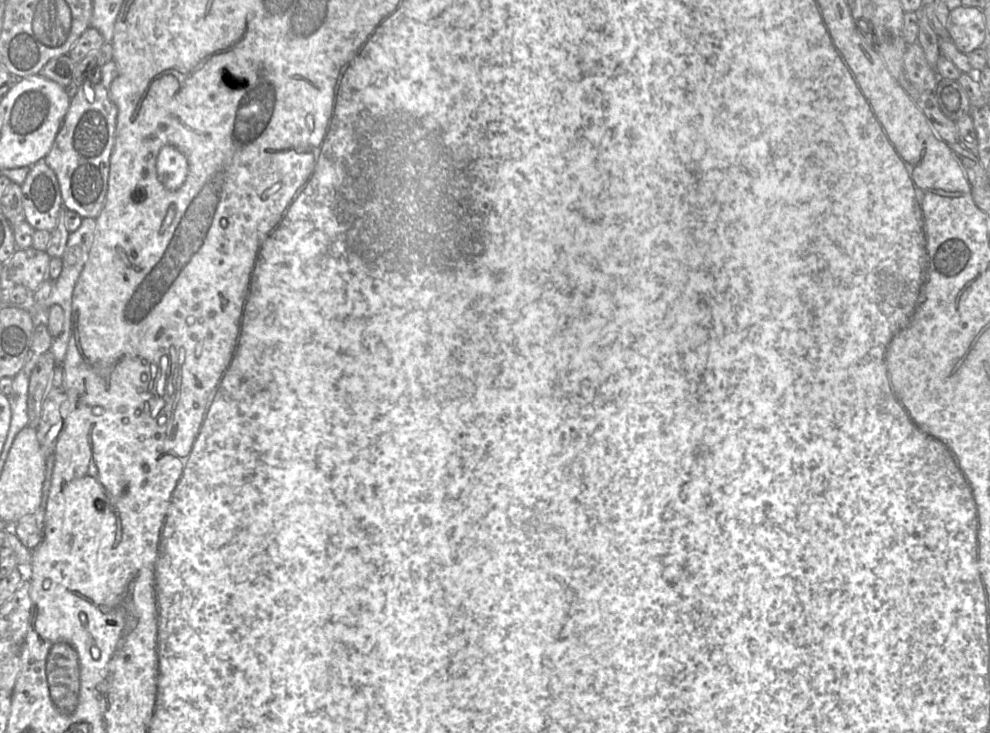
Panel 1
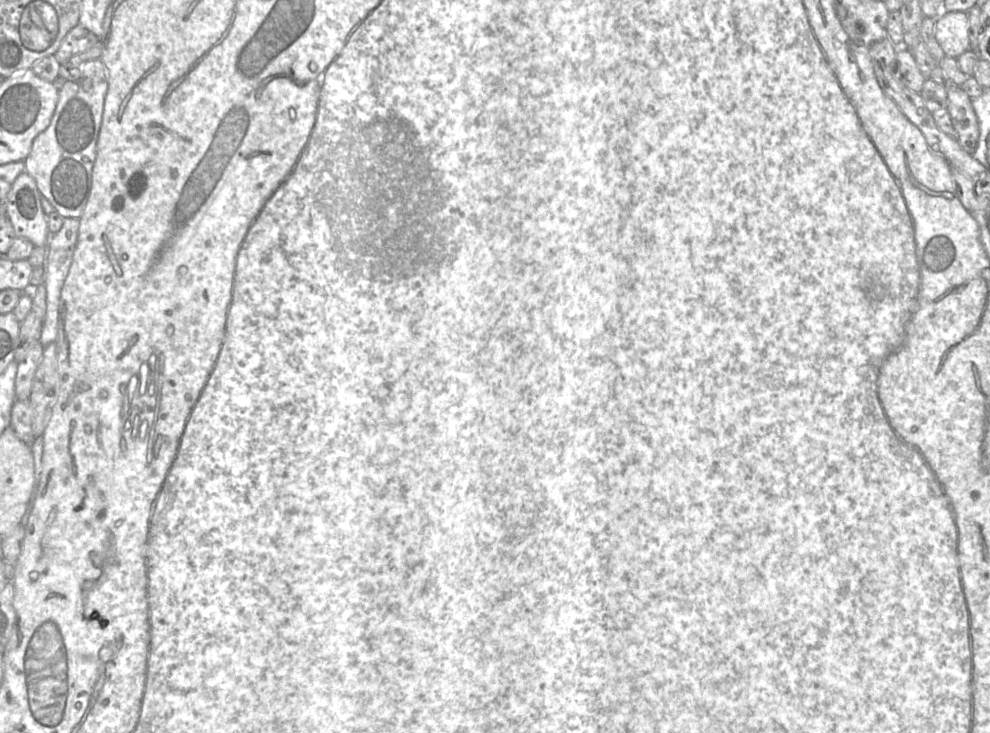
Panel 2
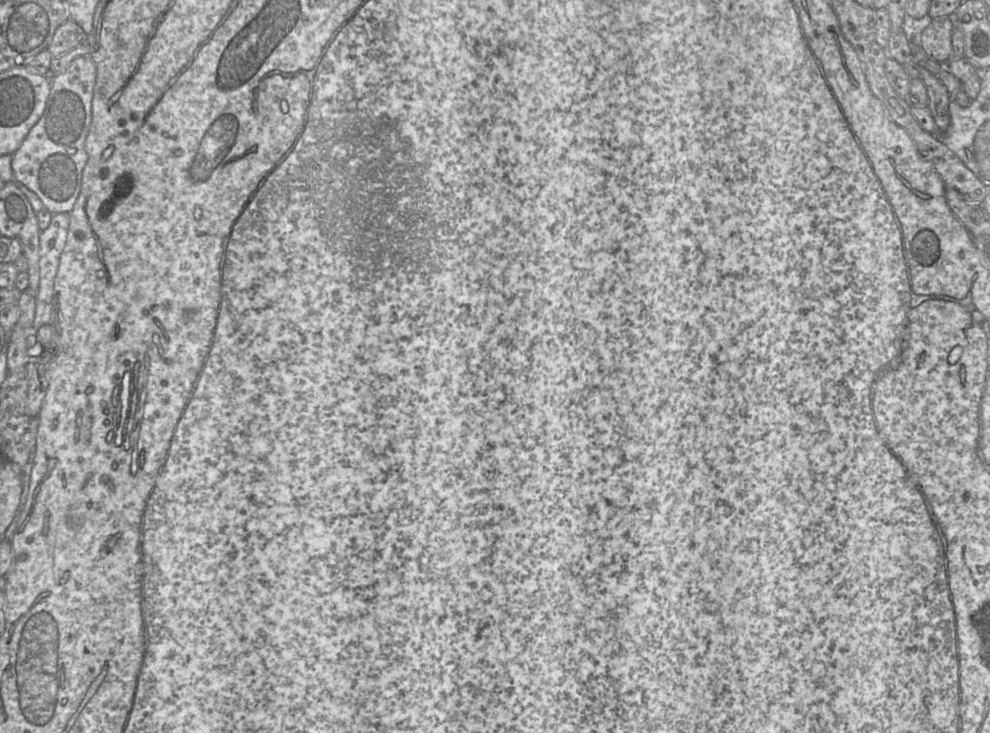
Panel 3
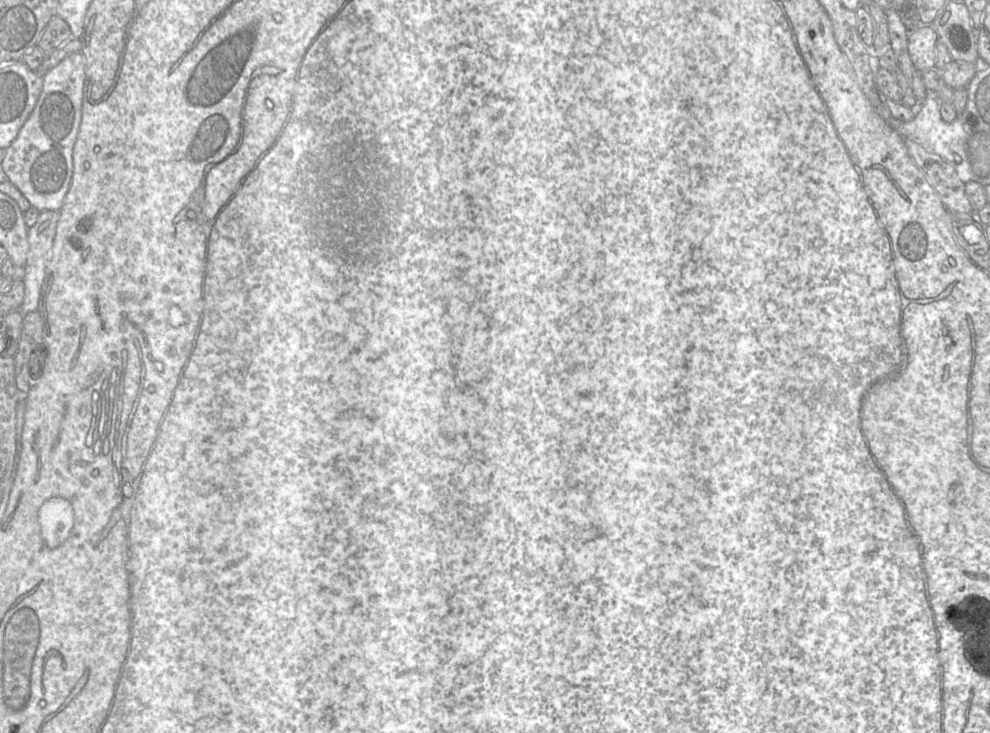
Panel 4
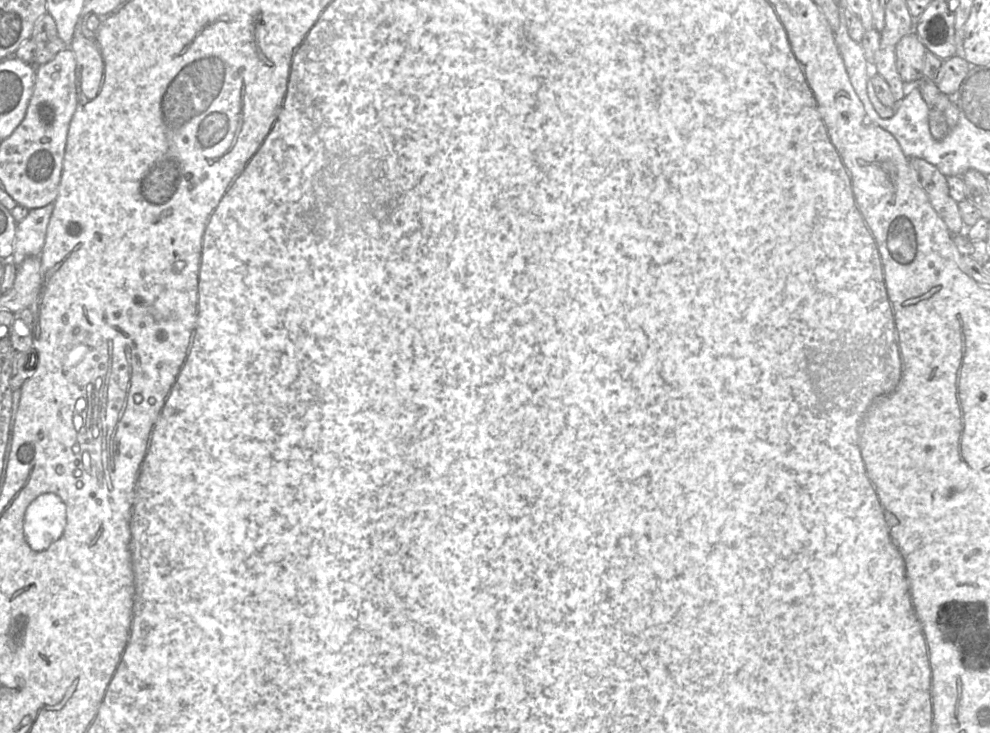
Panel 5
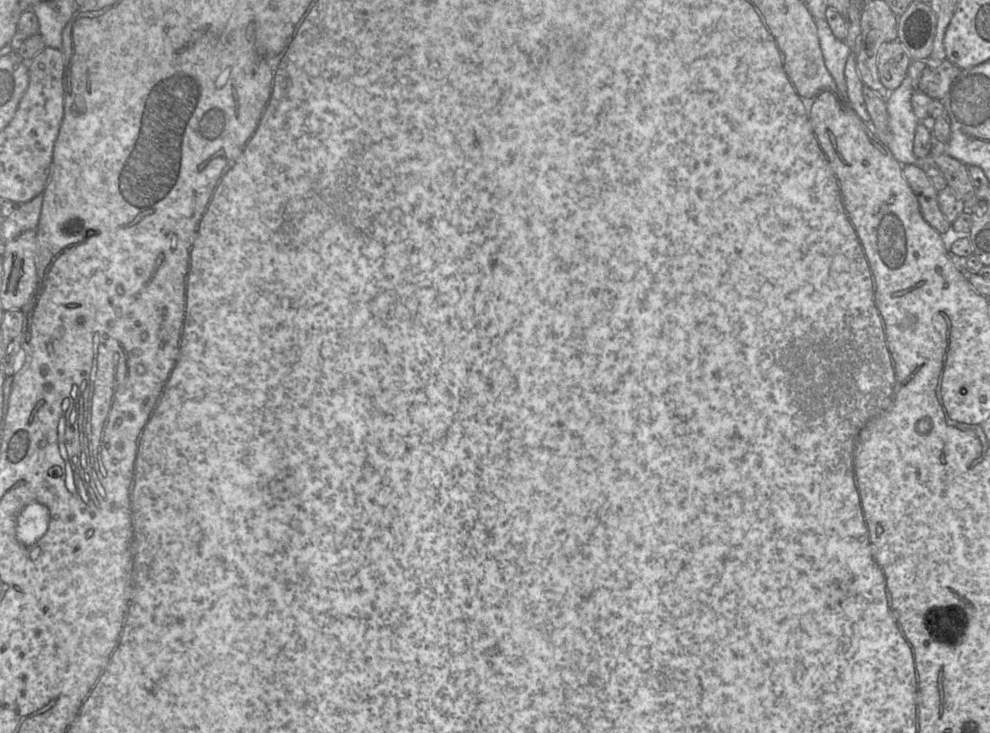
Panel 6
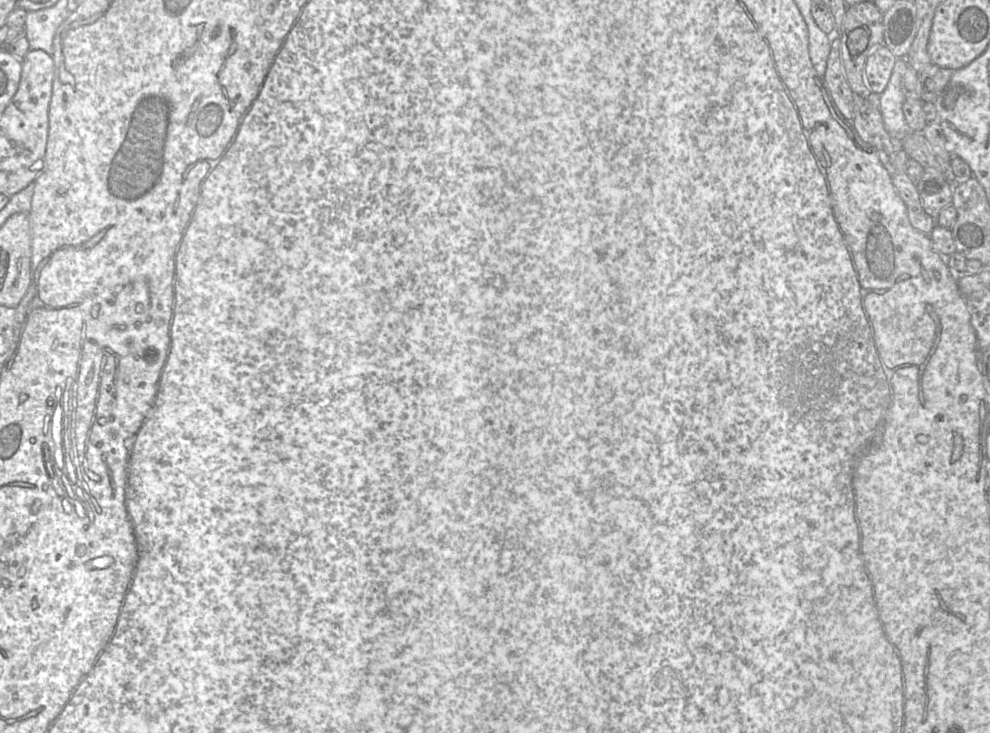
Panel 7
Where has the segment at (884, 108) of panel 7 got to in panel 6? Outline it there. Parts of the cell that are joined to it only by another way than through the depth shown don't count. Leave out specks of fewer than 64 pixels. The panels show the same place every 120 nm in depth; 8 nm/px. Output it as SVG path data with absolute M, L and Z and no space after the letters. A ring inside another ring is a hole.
M907 74L901 85L887 98L890 142L886 146L901 165L914 164L927 169L934 166L932 158L917 158L913 152L915 132L919 121L912 108L912 93L911 79Z

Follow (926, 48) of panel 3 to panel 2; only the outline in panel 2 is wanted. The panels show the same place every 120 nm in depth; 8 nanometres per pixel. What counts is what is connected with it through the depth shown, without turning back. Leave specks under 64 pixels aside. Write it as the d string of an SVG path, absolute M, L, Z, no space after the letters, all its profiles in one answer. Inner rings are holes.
M945 12L937 17L934 35L945 56L958 58L970 48L967 12Z

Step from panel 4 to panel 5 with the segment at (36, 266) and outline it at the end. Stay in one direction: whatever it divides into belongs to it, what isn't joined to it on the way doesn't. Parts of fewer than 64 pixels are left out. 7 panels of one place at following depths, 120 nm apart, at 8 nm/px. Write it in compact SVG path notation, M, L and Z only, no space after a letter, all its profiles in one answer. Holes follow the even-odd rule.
M54 203L29 210L27 216L17 223L14 252L11 261L15 265L27 257L40 257Z

